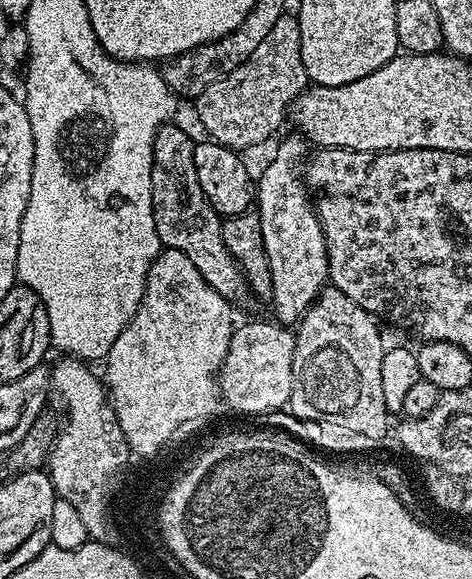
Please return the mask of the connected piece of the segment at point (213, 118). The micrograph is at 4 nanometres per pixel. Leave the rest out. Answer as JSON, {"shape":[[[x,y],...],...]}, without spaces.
{"shape":[[[283,16],[275,20],[271,32],[267,32],[267,37],[255,47],[251,56],[247,56],[247,60],[243,60],[243,64],[239,64],[239,68],[216,78],[214,82],[207,84],[207,88],[203,88],[203,92],[195,100],[197,118],[212,141],[228,146],[231,150],[245,152],[248,146],[257,146],[260,142],[267,141],[280,128],[281,121],[284,118],[286,121],[297,95],[302,94],[309,85],[309,77],[303,68],[299,24],[296,17]]]}

